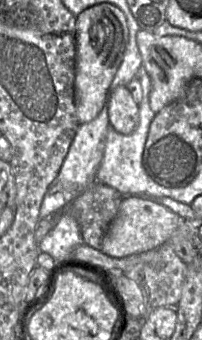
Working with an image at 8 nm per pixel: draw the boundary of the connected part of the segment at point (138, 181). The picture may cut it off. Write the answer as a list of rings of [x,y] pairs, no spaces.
[[[143,66],[139,70],[137,78],[139,79],[142,89],[142,100],[138,105],[138,126],[131,134],[124,135],[118,133],[109,123],[105,138],[103,157],[97,170],[97,182],[113,187],[122,196],[139,196],[142,194],[148,194],[151,197],[158,199],[168,196],[169,188],[155,184],[145,179],[147,172],[142,164],[142,155],[147,140],[149,127],[155,113],[149,106],[150,80],[146,71],[143,69]]]

